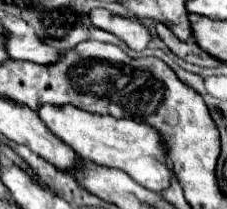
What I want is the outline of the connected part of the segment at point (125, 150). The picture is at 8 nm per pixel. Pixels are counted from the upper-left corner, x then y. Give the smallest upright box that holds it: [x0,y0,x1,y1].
[39,105,171,193]

